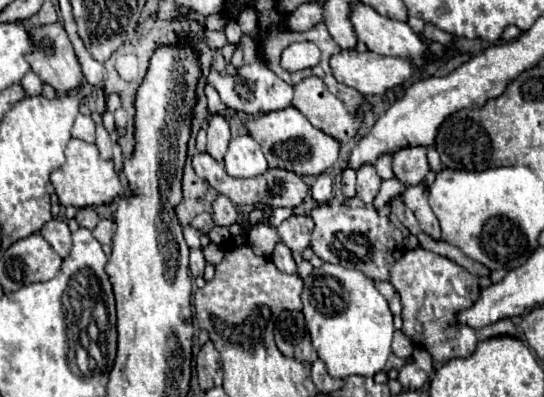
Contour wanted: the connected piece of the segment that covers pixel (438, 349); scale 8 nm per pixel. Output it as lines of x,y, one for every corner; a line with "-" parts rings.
414,248
404,252
400,260
390,268
390,282
402,300
402,332
414,342
416,348
430,352
434,362
446,362
452,358
468,358
476,344
496,336
516,336
516,326
510,318
502,319
490,326
474,329
456,320
460,310
470,308
480,294
478,276
470,274
456,262
428,252
424,248

